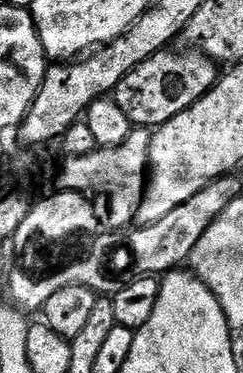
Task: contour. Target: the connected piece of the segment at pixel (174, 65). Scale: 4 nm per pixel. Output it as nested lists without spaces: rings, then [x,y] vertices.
[[[168,48],[133,68],[115,89],[115,103],[134,127],[153,130],[163,126],[173,116],[191,107],[215,86],[219,79],[218,65],[196,50],[175,52]]]

